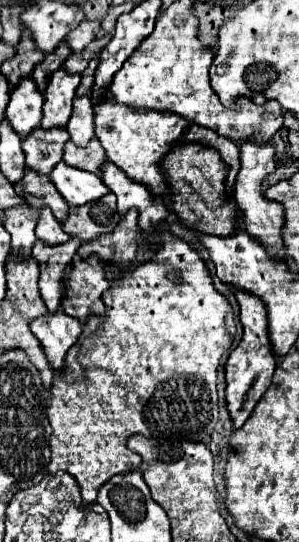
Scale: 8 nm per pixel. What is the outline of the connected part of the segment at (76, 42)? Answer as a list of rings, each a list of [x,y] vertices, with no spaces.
[[[82,21],[74,31],[70,31],[66,35],[66,43],[70,45],[72,53],[80,53],[90,41],[94,41],[96,33],[100,31],[98,27],[98,21]]]

